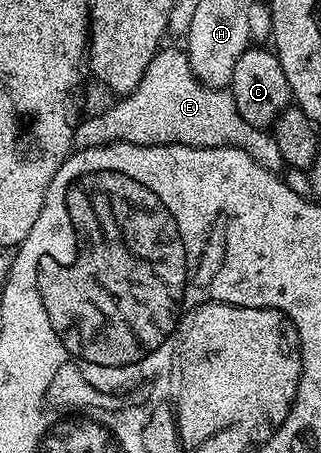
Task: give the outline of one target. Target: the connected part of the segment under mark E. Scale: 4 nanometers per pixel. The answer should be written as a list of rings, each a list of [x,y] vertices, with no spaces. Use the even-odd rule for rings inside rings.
[[[167,46],[158,49],[143,80],[139,80],[132,93],[114,101],[117,103],[110,110],[93,114],[90,118],[82,117],[78,121],[73,133],[74,147],[87,150],[112,142],[195,148],[234,146],[247,152],[255,164],[263,164],[274,172],[280,171],[285,161],[272,133],[255,124],[247,124],[247,120],[239,116],[239,108],[235,108],[235,100],[228,89],[200,82],[191,68],[188,53],[184,49],[176,50],[173,46]]]

